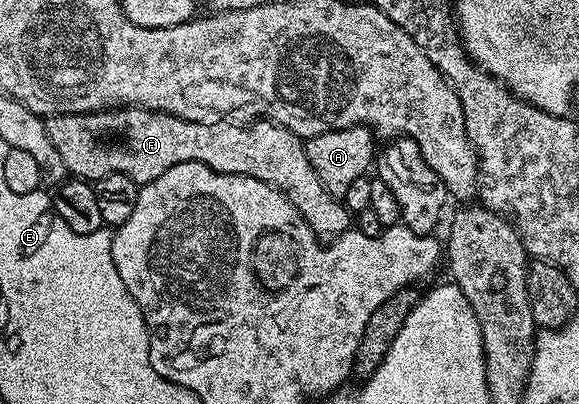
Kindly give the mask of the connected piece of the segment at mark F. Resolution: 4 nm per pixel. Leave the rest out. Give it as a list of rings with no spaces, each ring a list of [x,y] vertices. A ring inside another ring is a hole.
[[[123,106],[121,108],[108,108],[100,112],[85,112],[77,116],[76,114],[64,114],[63,116],[49,117],[46,129],[48,130],[48,138],[52,138],[52,146],[56,146],[56,150],[60,153],[60,158],[64,158],[67,173],[73,174],[75,177],[81,178],[87,182],[98,180],[104,174],[109,172],[119,172],[120,174],[128,174],[128,178],[132,178],[138,185],[147,184],[156,178],[160,178],[160,174],[164,174],[164,170],[168,170],[172,166],[176,166],[180,162],[200,162],[204,166],[208,166],[217,172],[224,174],[236,174],[237,176],[251,176],[265,184],[271,184],[273,188],[283,192],[291,202],[296,206],[296,210],[310,223],[311,228],[322,238],[337,238],[343,236],[352,228],[352,213],[345,203],[337,196],[330,196],[328,190],[324,190],[324,186],[320,182],[320,178],[316,178],[316,170],[312,170],[312,166],[308,162],[308,154],[303,137],[297,136],[292,130],[288,130],[284,126],[274,124],[271,120],[265,118],[254,121],[253,124],[240,125],[229,122],[218,122],[222,124],[214,124],[215,122],[203,122],[200,120],[185,120],[179,116],[173,116],[167,112],[153,112],[147,108],[132,108]]]

